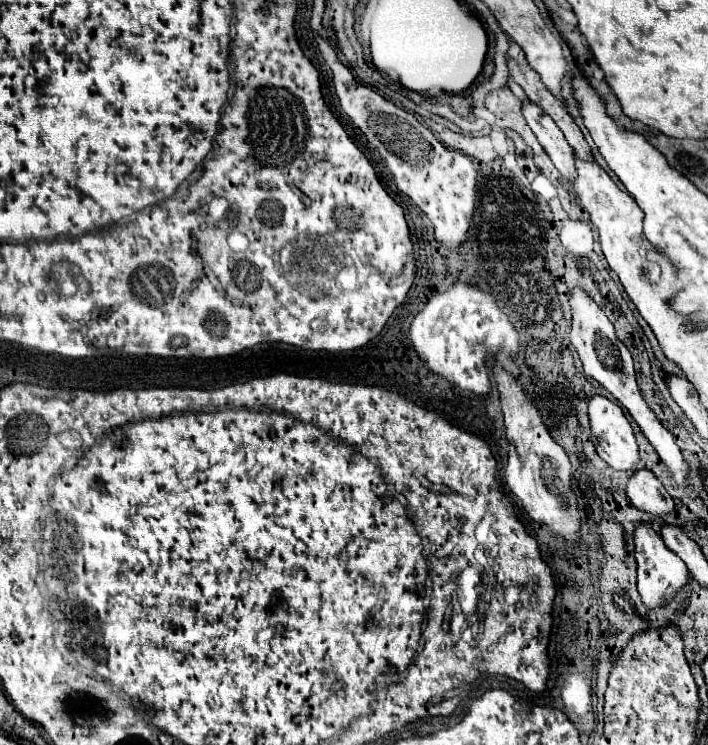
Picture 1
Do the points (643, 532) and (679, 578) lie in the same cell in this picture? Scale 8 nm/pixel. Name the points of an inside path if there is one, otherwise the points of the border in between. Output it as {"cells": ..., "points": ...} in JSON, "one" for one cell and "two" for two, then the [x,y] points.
{"cells":"one","points":[[647,547]]}

